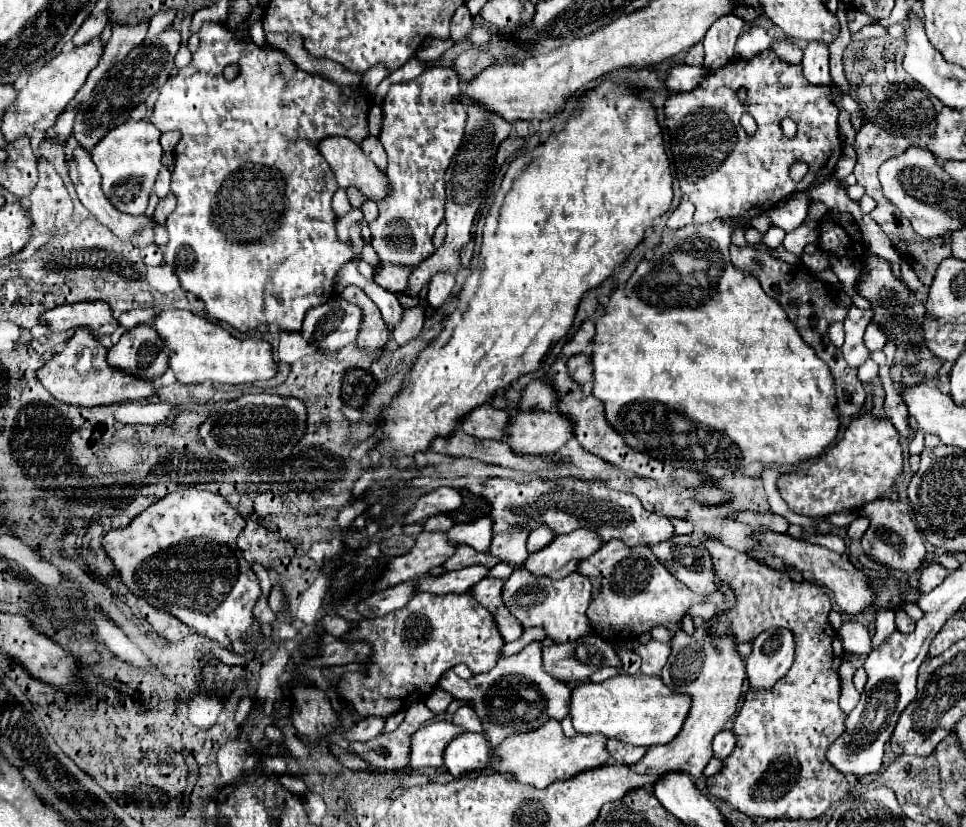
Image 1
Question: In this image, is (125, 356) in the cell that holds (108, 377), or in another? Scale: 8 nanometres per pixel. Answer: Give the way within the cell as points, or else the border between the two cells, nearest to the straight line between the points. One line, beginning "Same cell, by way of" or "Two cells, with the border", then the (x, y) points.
Two cells, with the border (109, 350), (108, 363), (112, 367), (119, 368), (120, 370), (126, 371), (127, 373), (133, 374), (135, 375), (135, 377), (156, 382)

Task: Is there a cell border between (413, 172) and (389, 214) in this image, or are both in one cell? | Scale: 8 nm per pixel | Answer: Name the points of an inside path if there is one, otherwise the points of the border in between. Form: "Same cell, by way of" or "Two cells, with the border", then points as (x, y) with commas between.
Same cell, by way of (403, 203)

